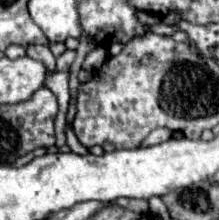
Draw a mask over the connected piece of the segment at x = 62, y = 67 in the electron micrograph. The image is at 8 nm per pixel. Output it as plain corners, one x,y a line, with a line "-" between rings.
67,49
60,57
56,59
56,68
58,71
68,71
76,56
74,50

